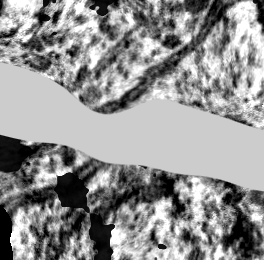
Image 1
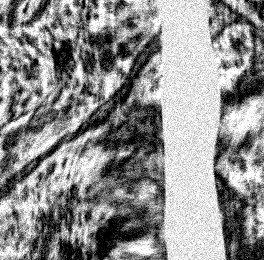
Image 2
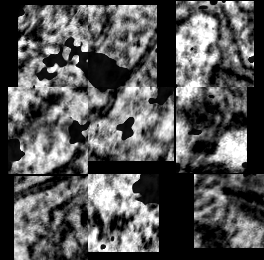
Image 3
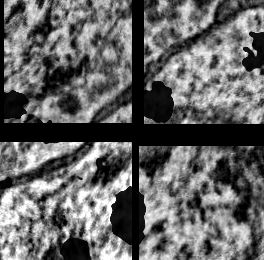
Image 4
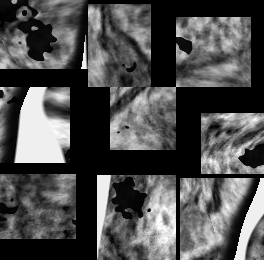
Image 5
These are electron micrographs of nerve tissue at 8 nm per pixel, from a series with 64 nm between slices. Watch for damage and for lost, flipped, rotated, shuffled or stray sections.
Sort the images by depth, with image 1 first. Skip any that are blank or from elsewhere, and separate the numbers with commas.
1, 4, 3, 5, 2

